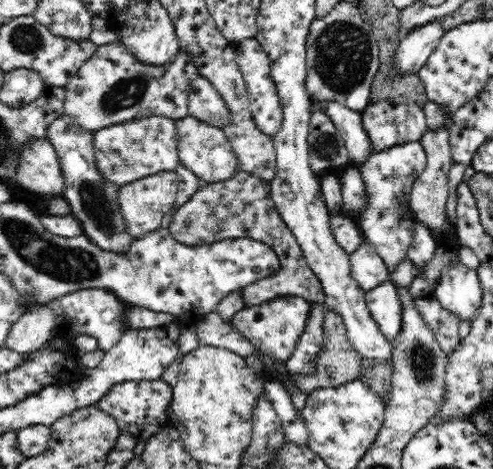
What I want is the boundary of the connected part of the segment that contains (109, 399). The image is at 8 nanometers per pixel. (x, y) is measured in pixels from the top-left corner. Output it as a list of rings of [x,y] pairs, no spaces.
[[[160,379],[115,384],[98,400],[96,405],[100,410],[116,419],[120,430],[131,434],[137,441],[146,442],[160,428],[169,425],[166,410],[170,408],[171,402],[172,388],[163,379]]]

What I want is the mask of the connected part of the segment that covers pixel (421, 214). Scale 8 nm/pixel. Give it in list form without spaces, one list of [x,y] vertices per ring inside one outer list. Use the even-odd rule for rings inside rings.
[[[448,126],[438,128],[438,130],[428,128],[426,134],[420,138],[420,143],[424,147],[424,151],[426,151],[426,168],[424,168],[422,174],[418,175],[412,185],[409,196],[410,209],[417,221],[425,224],[433,232],[435,241],[438,242],[446,220],[446,200],[448,200],[448,192],[450,192],[450,188],[448,188],[448,184],[450,184],[448,182],[448,172],[452,168],[452,163],[455,162],[450,150]]]

